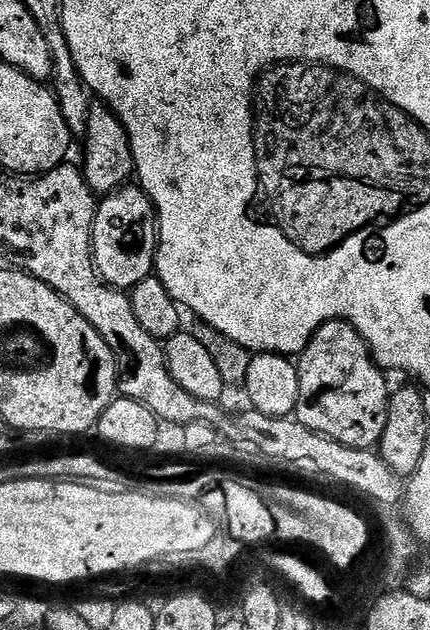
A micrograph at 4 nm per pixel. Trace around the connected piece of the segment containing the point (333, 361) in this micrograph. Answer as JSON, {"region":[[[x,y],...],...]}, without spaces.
{"region":[[[332,320],[323,325],[309,340],[309,345],[299,354],[296,361],[299,374],[299,402],[295,419],[307,430],[318,432],[343,446],[368,448],[380,445],[383,426],[387,422],[391,387],[385,381],[386,373],[378,368],[365,345],[365,340],[345,320]]]}

